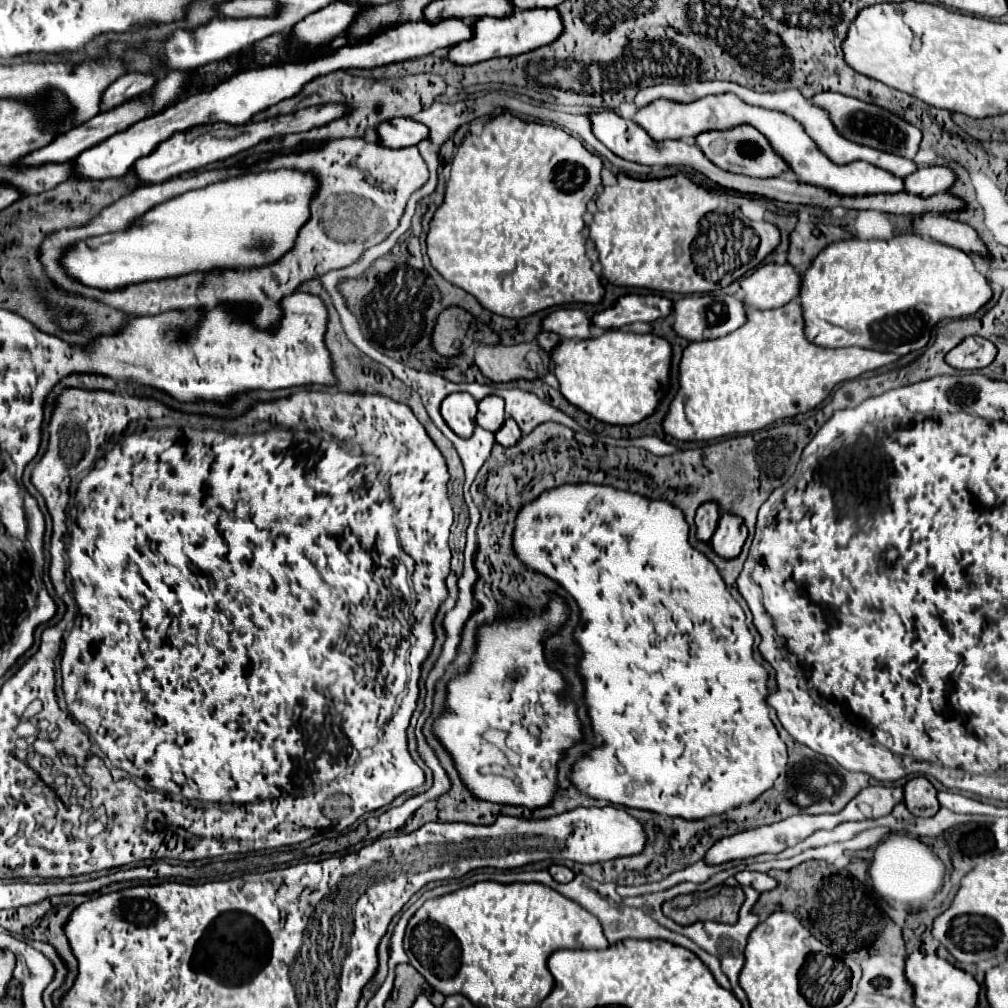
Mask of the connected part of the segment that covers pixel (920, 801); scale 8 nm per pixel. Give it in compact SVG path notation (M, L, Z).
M916 776L904 786L904 802L914 816L934 816L940 810L936 788L924 776Z

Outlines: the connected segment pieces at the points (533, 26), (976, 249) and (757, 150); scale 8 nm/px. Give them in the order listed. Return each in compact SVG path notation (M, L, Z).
M554 8L516 10L504 18L484 16L472 24L472 38L452 46L446 54L446 60L452 64L478 64L500 56L518 56L556 40L556 36L560 36L560 28L562 28L560 16Z
M922 216L914 222L916 234L928 234L938 242L962 248L966 254L986 254L978 234L968 224L958 224L946 216Z
M748 124L736 126L732 130L724 130L724 132L702 132L696 136L696 144L710 162L714 162L718 168L728 172L754 176L754 178L772 178L788 170L784 160L780 160L780 156L776 156L776 152L770 148L768 140Z

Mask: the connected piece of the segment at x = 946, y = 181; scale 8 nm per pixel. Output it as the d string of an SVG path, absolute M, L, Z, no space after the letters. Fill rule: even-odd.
M928 166L928 168L918 168L910 176L904 178L904 192L920 196L920 198L930 198L934 194L946 192L954 182L954 174L946 166Z

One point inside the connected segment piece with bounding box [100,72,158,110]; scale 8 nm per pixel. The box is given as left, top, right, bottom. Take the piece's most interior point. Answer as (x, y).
(130, 85)

